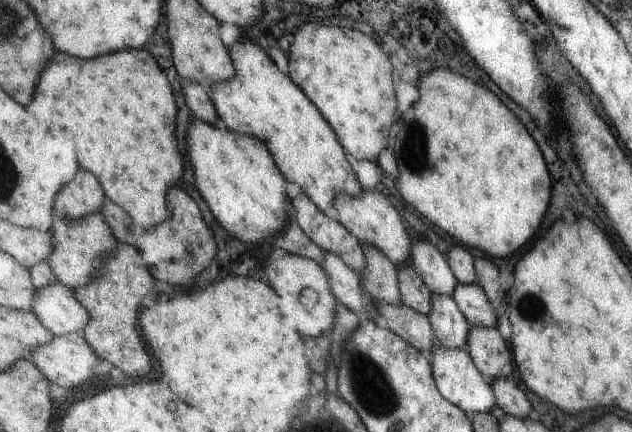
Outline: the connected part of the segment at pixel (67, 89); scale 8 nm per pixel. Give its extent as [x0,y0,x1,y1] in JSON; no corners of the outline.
[25,50,183,229]

